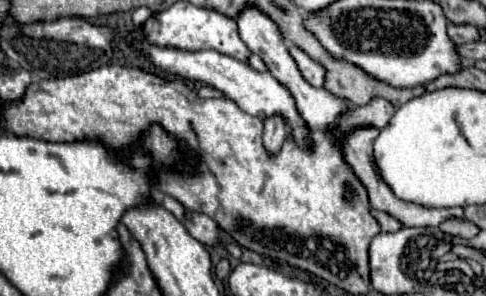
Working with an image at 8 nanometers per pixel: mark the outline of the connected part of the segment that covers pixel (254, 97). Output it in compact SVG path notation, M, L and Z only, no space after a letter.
M136 32L134 34L134 44L136 48L144 50L150 60L154 62L154 66L170 72L170 74L180 74L182 78L188 78L188 80L200 80L212 88L218 88L220 92L226 94L226 98L234 100L244 112L260 118L260 120L266 120L270 116L282 116L290 128L290 134L292 134L292 140L302 146L302 148L312 148L312 132L308 128L308 124L304 122L304 118L300 116L296 104L294 104L294 98L290 96L290 92L286 92L286 88L282 88L282 84L278 84L278 80L274 80L274 76L270 76L270 72L256 72L254 68L250 68L248 64L242 64L226 54L220 54L220 52L214 52L214 50L202 50L202 52L182 52L182 50L174 50L174 48L158 48L158 46L152 46L144 40L142 32Z

